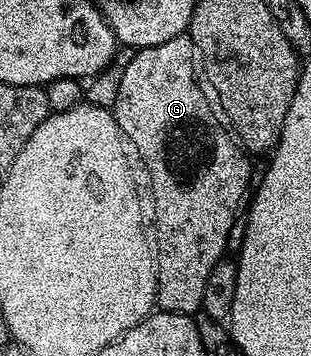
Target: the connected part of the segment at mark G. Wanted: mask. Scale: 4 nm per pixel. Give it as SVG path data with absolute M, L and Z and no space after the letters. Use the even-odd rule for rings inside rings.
M188 33L175 36L175 40L167 40L167 44L155 44L137 50L126 70L121 72L119 96L112 108L119 128L123 128L131 144L135 144L139 156L149 170L149 179L153 182L153 203L157 213L156 305L170 314L190 316L196 315L201 310L203 288L207 288L207 276L211 276L211 268L215 268L215 264L222 261L226 253L231 224L235 224L235 216L247 198L251 169L246 151L238 145L234 135L223 125L211 102L209 107L198 71L197 74L193 71L193 62L195 66L193 41L189 39Z

